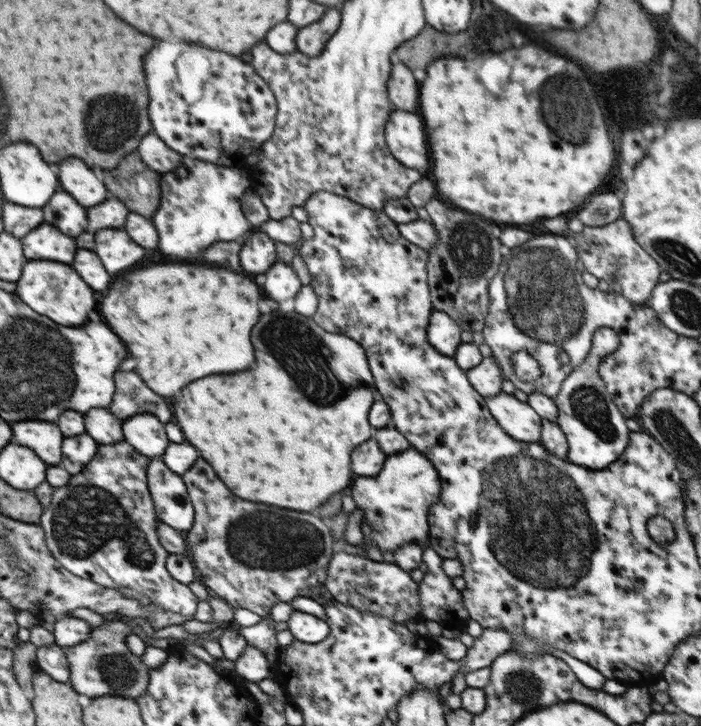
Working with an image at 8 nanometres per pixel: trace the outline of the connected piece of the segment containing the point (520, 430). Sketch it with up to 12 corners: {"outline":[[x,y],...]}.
{"outline":[[504,391],[483,401],[508,436],[540,442],[542,418]]}

